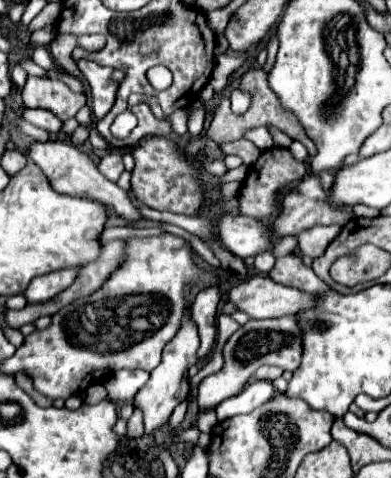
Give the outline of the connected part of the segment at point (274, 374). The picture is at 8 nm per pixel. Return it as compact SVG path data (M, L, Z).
M264 365L264 367L260 367L260 369L256 369L256 373L254 373L254 377L256 379L264 379L264 381L274 381L274 379L278 379L280 375L282 375L282 371L284 369L280 369L280 367L268 367L268 365Z

